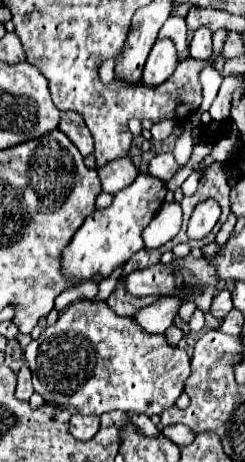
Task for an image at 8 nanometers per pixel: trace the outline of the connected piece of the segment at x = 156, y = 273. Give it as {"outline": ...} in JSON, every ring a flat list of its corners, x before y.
{"outline":[[191,254,185,258,173,258,171,264,155,264,151,268,145,270,135,270,127,276,125,288,129,294,141,298,141,296,175,296,175,298,183,298,183,300,191,300,195,302,197,308,201,308,203,312,209,310,211,300,217,292,217,268,205,260,205,258,193,258]]}

